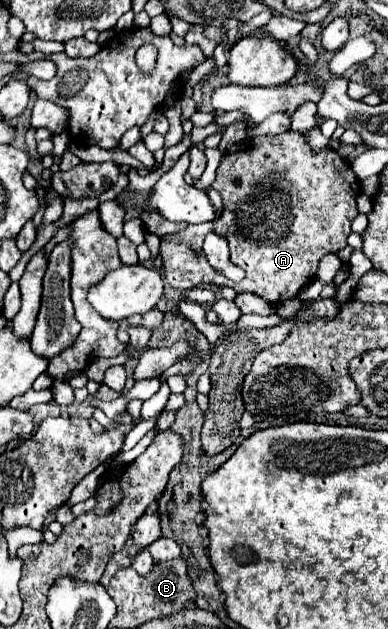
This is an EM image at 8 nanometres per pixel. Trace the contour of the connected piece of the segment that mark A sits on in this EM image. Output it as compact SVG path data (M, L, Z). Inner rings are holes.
M285 131L275 137L257 137L255 145L247 151L229 153L221 159L213 189L217 189L223 197L223 217L213 222L190 224L173 235L161 237L165 281L181 291L193 289L201 283L227 285L233 287L237 293L253 293L269 303L283 303L287 299L297 297L297 293L313 281L323 255L339 251L347 245L347 237L351 233L351 219L359 215L357 195L361 193L361 187L357 183L359 181L351 165L337 151L323 149L315 153L303 139L303 135L297 131ZM235 181L239 181L241 187L235 187ZM211 231L223 235L229 241L231 261L243 267L247 273L241 283L233 283L225 279L219 271L211 269L201 251L205 236Z

